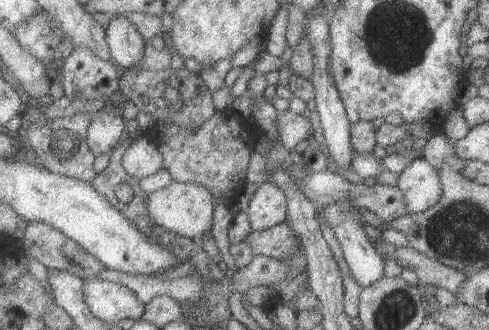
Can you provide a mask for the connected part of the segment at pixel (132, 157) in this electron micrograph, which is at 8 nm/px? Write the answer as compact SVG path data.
M148 131L127 150L124 165L127 172L135 178L147 178L161 172L165 168L165 155Z

